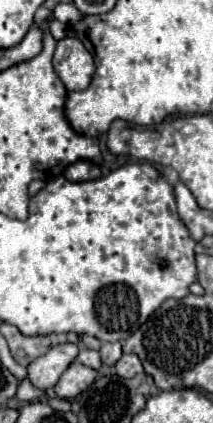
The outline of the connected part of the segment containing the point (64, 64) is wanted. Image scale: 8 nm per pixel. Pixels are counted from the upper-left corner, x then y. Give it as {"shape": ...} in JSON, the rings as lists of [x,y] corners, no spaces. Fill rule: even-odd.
{"shape":[[[63,37],[57,43],[53,67],[69,91],[85,89],[95,71],[91,53],[77,37]]]}

